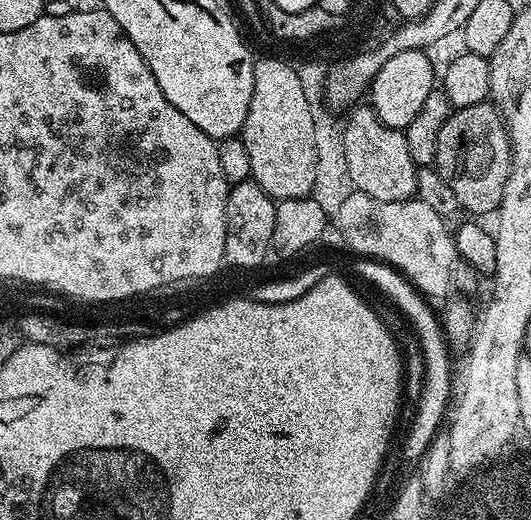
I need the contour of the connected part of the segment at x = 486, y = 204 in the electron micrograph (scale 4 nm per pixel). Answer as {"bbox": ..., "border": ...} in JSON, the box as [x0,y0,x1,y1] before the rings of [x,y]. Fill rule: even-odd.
{"bbox":[434,103,512,214],"border":[[[485,103],[452,112],[438,133],[434,168],[454,191],[463,212],[468,212],[465,214],[494,212],[502,203],[506,179],[512,173],[512,144],[499,109]]]}

